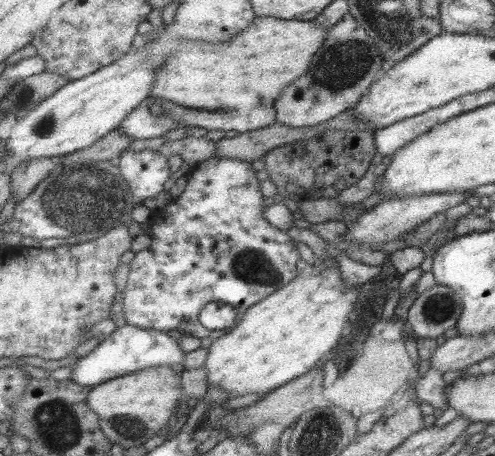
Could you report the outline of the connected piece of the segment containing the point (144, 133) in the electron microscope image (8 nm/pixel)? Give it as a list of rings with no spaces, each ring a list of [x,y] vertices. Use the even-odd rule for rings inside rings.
[[[141,101],[137,108],[125,116],[118,126],[125,136],[139,140],[161,137],[175,127],[183,127],[183,124],[179,124],[169,114],[163,113],[159,116],[152,116],[149,112],[148,103],[145,101]]]

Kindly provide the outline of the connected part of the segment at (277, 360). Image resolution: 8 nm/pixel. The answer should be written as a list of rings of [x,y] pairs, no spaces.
[[[323,262],[321,265],[317,267],[313,266],[305,266],[301,268],[296,276],[288,283],[281,288],[277,288],[275,292],[271,292],[262,298],[259,302],[249,306],[245,314],[236,321],[236,324],[223,334],[221,337],[212,340],[211,345],[207,351],[207,358],[203,363],[203,368],[207,370],[205,373],[205,382],[207,382],[207,386],[213,386],[213,388],[221,388],[221,390],[225,390],[227,392],[227,396],[235,397],[235,396],[245,396],[245,394],[265,394],[265,392],[269,392],[269,390],[276,389],[278,386],[297,378],[298,376],[304,375],[309,369],[311,369],[314,365],[318,364],[325,355],[331,352],[338,345],[339,341],[343,339],[348,331],[351,328],[351,321],[353,321],[354,315],[353,312],[355,310],[355,299],[357,299],[357,295],[359,295],[359,286],[351,286],[346,287],[341,282],[341,278],[339,276],[338,266],[333,266],[332,268],[328,268],[330,265],[325,265]]]

